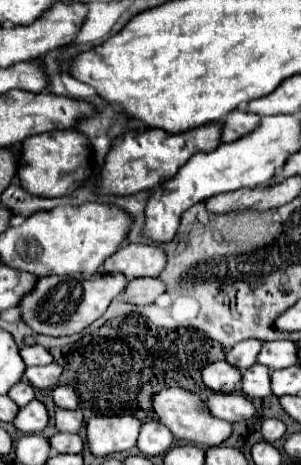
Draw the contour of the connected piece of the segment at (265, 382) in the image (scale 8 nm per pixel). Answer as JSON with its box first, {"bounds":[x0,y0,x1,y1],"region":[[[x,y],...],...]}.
{"bounds":[241,364,271,398],"region":[[[255,364],[243,372],[241,392],[249,398],[265,398],[271,394],[271,374],[263,364]]]}

